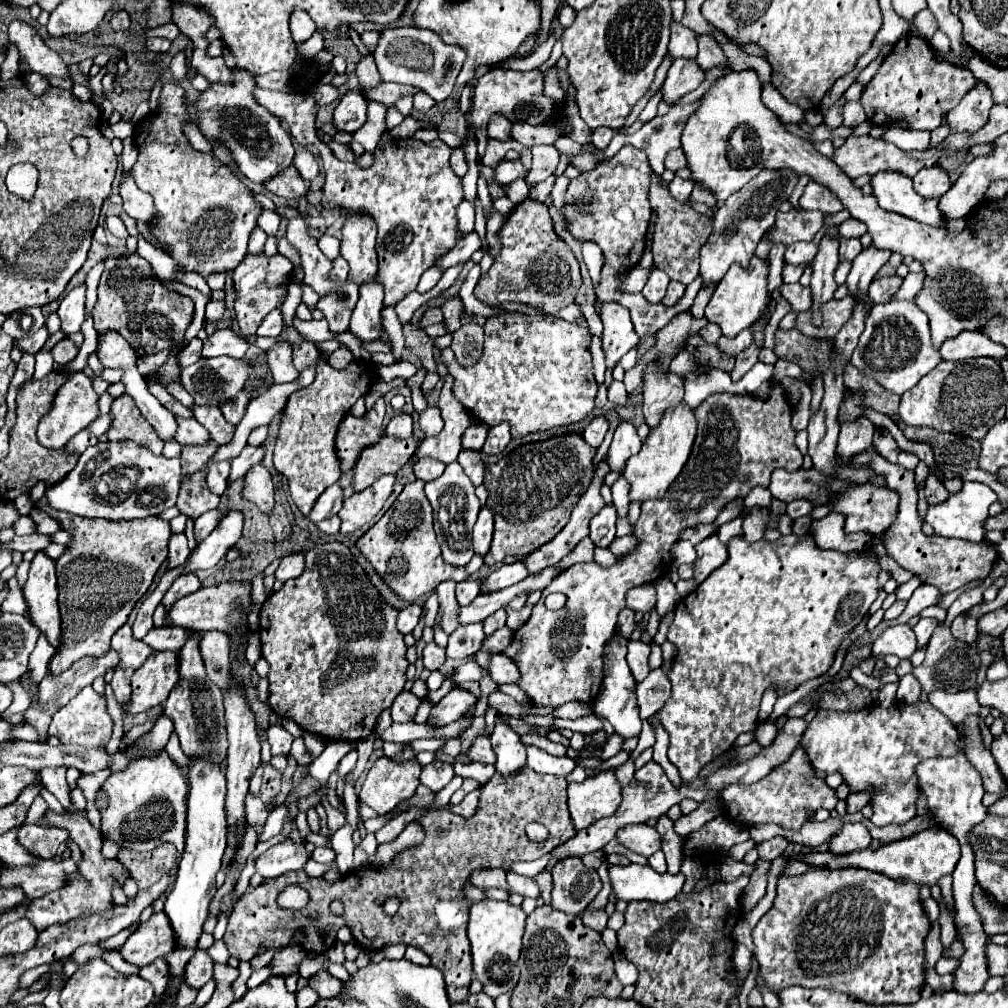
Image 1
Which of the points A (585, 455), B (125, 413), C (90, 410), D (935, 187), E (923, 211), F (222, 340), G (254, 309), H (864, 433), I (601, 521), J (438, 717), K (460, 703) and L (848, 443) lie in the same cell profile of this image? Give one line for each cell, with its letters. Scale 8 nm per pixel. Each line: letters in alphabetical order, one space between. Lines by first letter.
A
B
C
D
E
F
G
H L
I
J K

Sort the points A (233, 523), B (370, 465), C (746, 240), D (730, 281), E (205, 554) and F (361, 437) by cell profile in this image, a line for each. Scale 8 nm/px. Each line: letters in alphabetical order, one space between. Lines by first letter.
A E
B
C
D
F

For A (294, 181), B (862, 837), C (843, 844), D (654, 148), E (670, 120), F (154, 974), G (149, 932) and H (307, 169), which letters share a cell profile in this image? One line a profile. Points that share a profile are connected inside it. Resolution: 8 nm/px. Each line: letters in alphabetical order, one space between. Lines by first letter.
A
B C
D E
F
G
H

